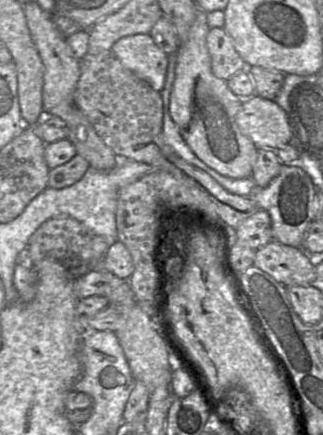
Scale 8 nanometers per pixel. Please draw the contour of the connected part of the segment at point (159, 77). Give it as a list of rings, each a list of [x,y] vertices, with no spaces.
[[[135,34],[117,40],[111,52],[122,65],[160,92],[165,84],[168,55],[149,34]]]

